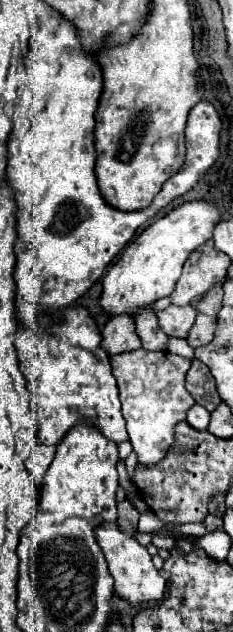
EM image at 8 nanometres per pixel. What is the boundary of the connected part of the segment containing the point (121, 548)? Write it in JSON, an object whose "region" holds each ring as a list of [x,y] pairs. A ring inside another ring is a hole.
{"region":[[[101,524],[95,530],[95,538],[97,544],[101,546],[105,560],[109,564],[109,572],[115,578],[115,594],[129,602],[131,606],[141,606],[141,604],[153,604],[159,602],[165,594],[165,580],[161,578],[161,574],[155,570],[151,556],[147,552],[145,546],[141,546],[133,536],[123,534],[117,524]]]}

